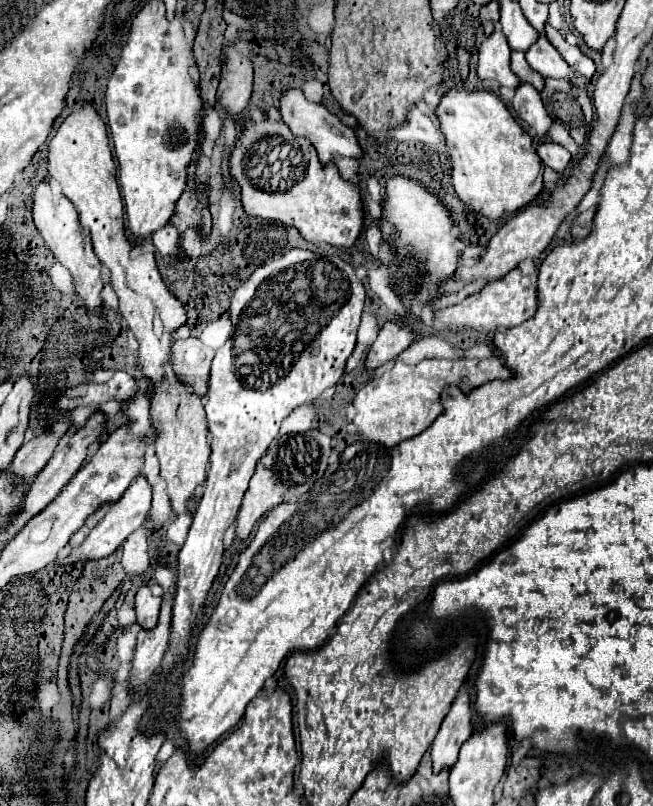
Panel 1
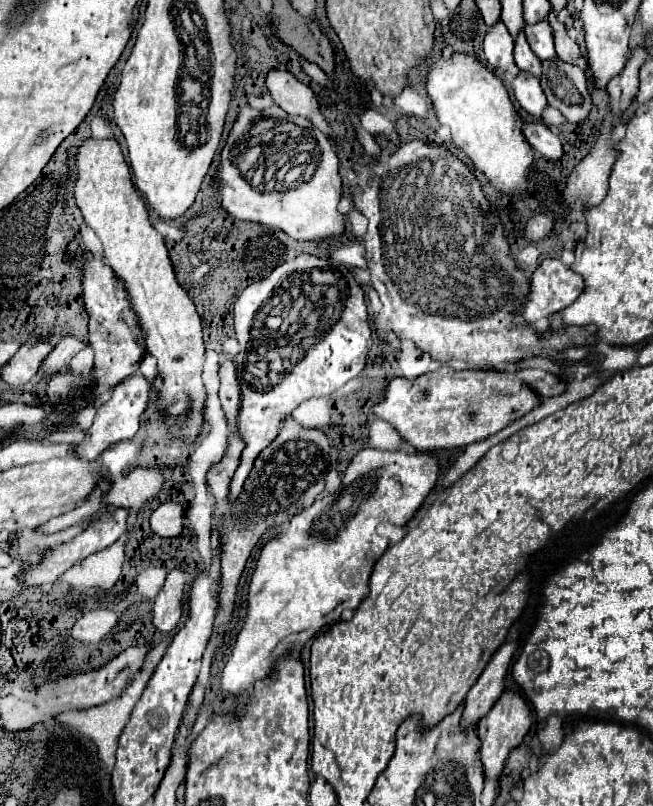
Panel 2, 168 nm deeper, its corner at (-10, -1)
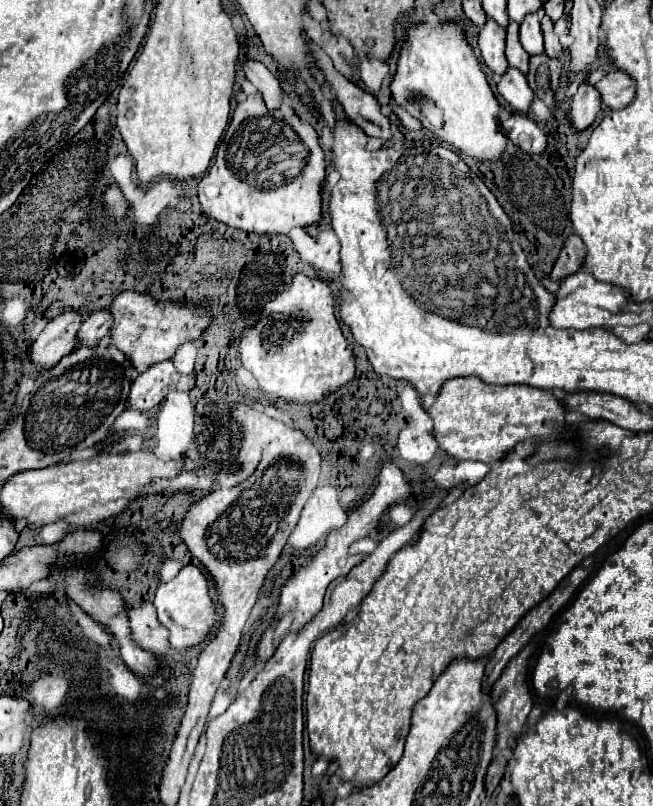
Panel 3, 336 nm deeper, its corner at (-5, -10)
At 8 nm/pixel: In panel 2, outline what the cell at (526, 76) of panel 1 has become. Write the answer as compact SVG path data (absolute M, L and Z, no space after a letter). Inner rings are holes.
M520 33L518 39L516 39L514 57L516 57L518 69L522 69L522 71L526 71L526 73L530 73L530 75L534 75L534 77L542 77L542 63L540 63L540 59L530 51L524 33Z

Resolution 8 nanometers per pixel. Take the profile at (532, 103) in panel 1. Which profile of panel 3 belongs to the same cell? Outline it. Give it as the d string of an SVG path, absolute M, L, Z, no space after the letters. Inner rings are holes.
M507 68L507 72L501 76L497 84L497 92L511 104L513 110L527 114L531 100L533 100L533 90L527 84L527 78L523 72L517 68Z

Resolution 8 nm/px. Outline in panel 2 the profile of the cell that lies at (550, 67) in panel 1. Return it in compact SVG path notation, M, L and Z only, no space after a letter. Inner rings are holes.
M546 19L542 23L536 23L536 25L526 25L524 33L526 33L526 39L530 43L530 49L534 51L534 55L540 61L550 61L550 59L558 57L556 51L554 51L552 27L548 25Z

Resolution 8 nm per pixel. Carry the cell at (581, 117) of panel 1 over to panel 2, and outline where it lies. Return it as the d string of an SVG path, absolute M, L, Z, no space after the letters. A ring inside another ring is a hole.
M562 59L544 61L542 67L544 71L540 81L548 97L548 105L558 109L574 125L586 121L594 107L586 73Z

